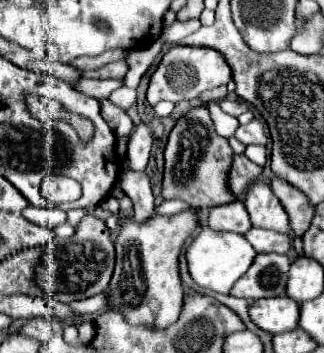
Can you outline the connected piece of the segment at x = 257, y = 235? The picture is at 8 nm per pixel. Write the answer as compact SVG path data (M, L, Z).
M252 228L246 234L246 240L258 250L258 252L276 252L276 254L288 254L292 248L290 236L280 234L274 230L264 230L264 228Z

